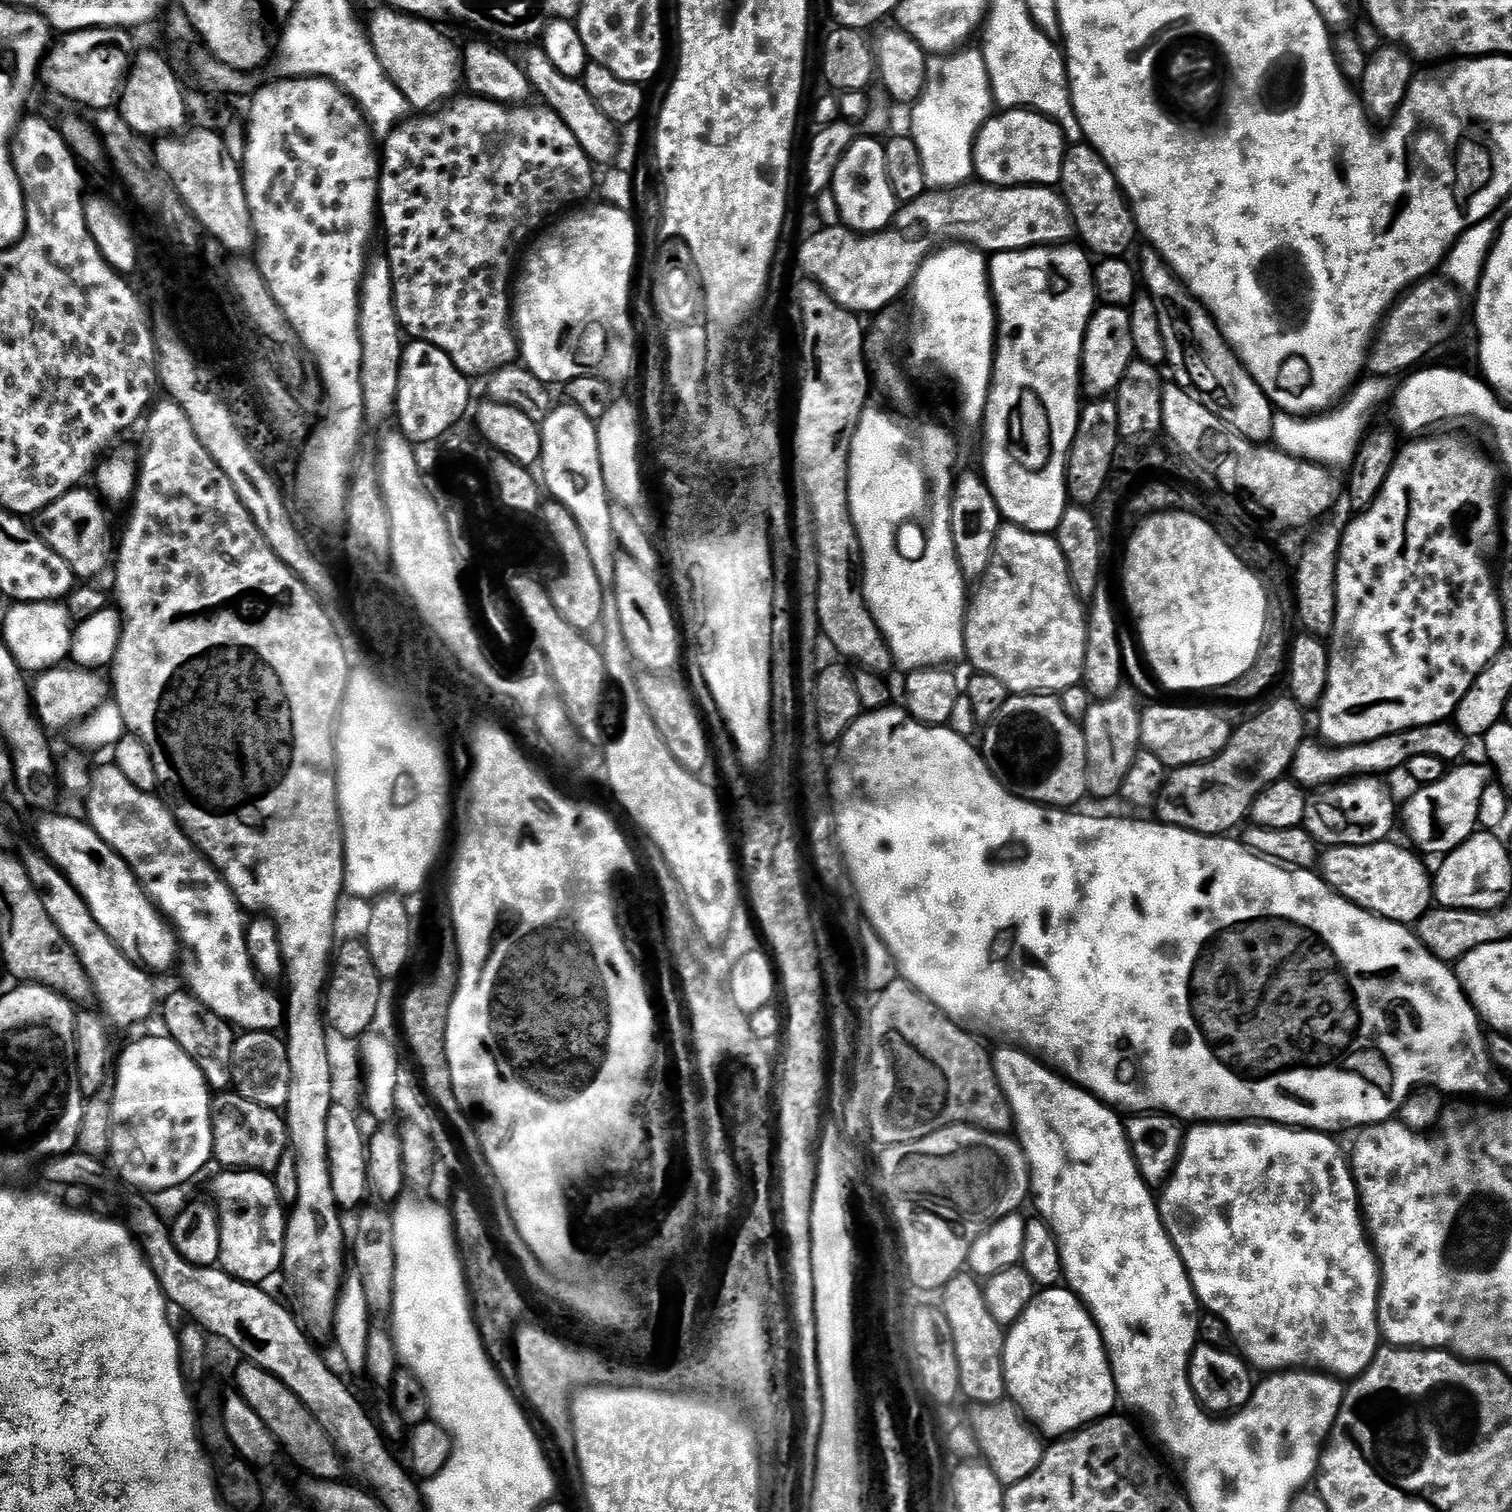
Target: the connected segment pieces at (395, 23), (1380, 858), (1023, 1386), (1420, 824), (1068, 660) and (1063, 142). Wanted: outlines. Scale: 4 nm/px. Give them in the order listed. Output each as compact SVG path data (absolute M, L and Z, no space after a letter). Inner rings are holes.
M385 6L384 9L381 10L381 12L376 12L372 16L372 26L370 25L370 37L372 41L372 46L374 51L376 51L376 54L378 58L381 60L381 64L384 67L385 71L387 72L390 79L397 85L397 87L400 88L402 94L405 96L405 98L408 100L409 105L413 109L416 108L428 108L424 110L432 110L435 108L432 108L435 106L435 104L440 104L443 102L443 100L448 100L451 98L452 95L455 94L456 91L460 88L460 80L461 84L462 81L465 79L466 72L465 69L462 67L460 68L460 48L458 45L455 44L452 40L447 40L446 37L443 36L442 33L439 32L438 29L435 28L435 23L429 22L427 19L424 18L417 18L415 16L407 15L391 6Z
M1385 842L1382 844L1367 844L1366 846L1346 846L1338 844L1329 847L1318 861L1319 871L1325 882L1342 898L1349 900L1367 912L1379 916L1381 920L1393 920L1399 924L1415 925L1426 915L1434 904L1434 880L1428 876L1428 868L1408 848L1400 844Z
M1071 1287L1043 1289L1029 1308L1020 1315L1019 1320L1007 1329L1004 1368L1009 1385L1014 1386L1014 1392L1020 1395L1021 1406L1033 1416L1031 1419L1045 1433L1048 1431L1052 1435L1052 1438L1078 1432L1117 1411L1116 1375L1112 1373L1112 1361L1108 1355L1108 1347L1104 1345L1104 1336L1091 1312L1085 1308L1083 1300Z
M1468 763L1453 767L1448 775L1436 784L1421 787L1420 796L1424 801L1408 812L1409 834L1420 844L1426 843L1427 840L1436 840L1436 848L1440 854L1453 852L1477 835L1476 823L1479 825L1482 820L1482 809L1489 795L1488 783L1491 782L1492 776L1494 777L1494 772L1487 763Z
M1008 526L1000 533L998 564L1012 576L1008 589L1000 588L992 600L984 604L980 620L969 619L966 624L966 656L977 673L998 678L1009 693L1018 696L1033 694L1065 694L1085 679L1088 666L1089 617L1072 589L1068 573L1069 557L1065 555L1057 537L1042 532L1025 532L1023 528Z
M1004 110L993 115L976 139L976 173L985 185L997 188L1056 186L1064 179L1064 164L1070 151L1063 128L1054 120L1031 110Z

